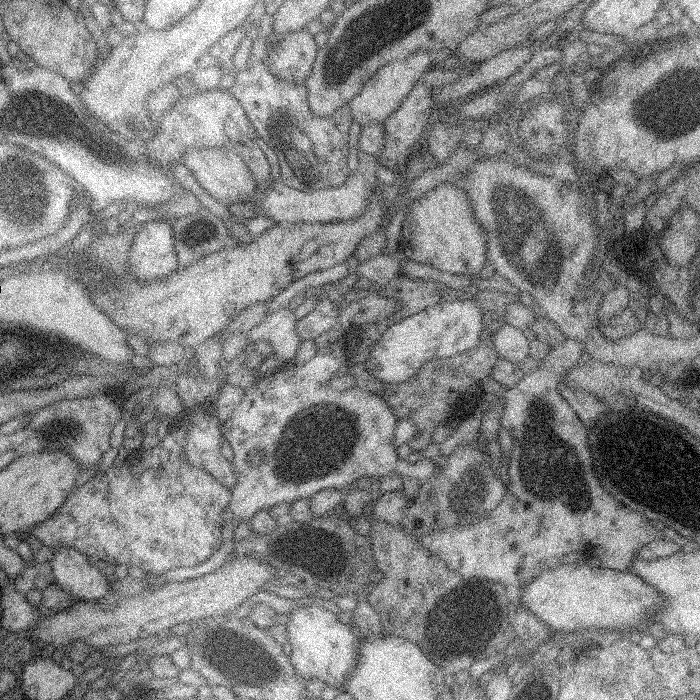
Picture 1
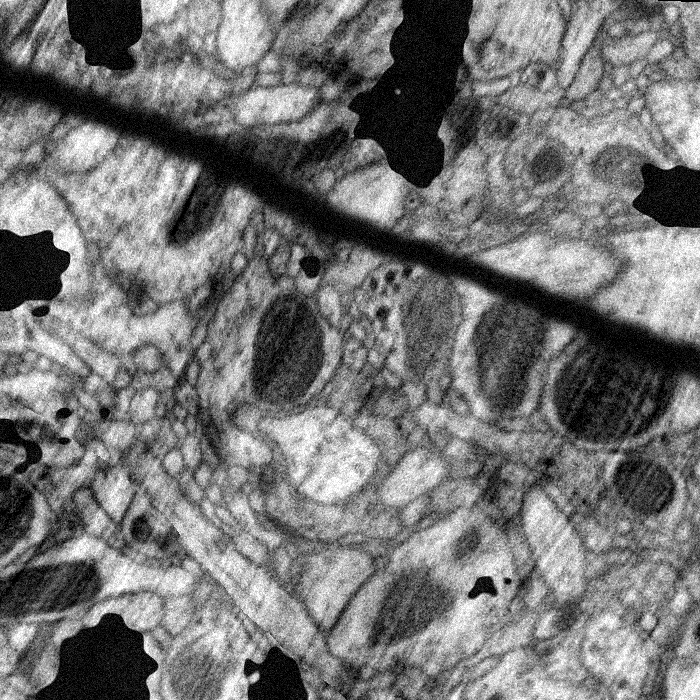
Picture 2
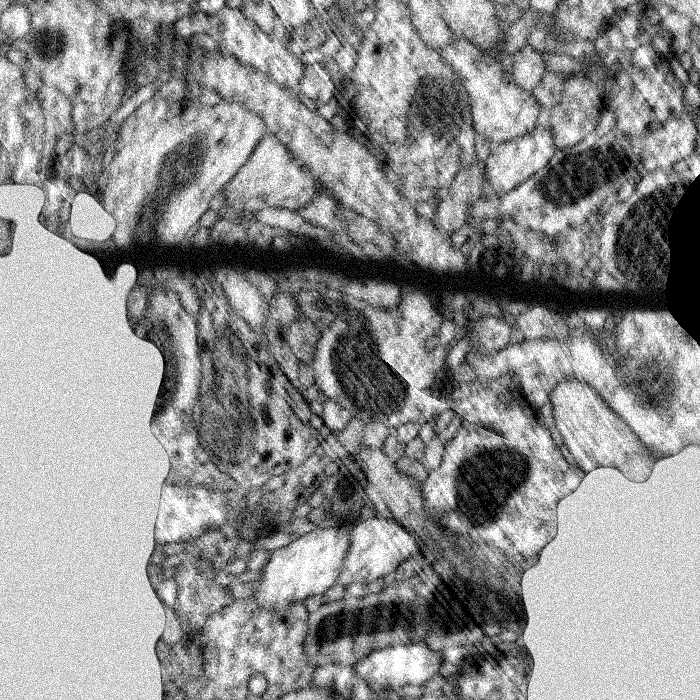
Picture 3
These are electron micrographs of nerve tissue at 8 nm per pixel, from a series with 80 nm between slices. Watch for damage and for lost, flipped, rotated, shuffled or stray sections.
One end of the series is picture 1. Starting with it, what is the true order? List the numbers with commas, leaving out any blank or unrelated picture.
1, 2, 3

